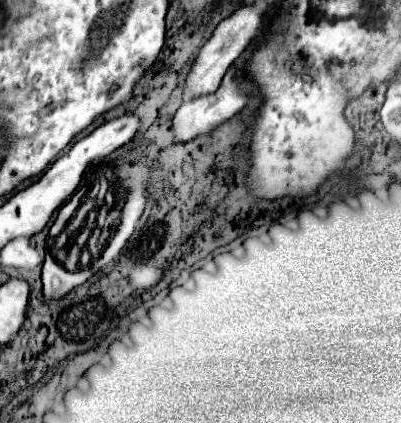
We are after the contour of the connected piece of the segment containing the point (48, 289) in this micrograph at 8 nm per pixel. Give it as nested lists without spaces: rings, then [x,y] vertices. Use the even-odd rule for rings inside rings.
[[[47,251],[43,263],[43,297],[61,299],[63,295],[67,295],[67,291],[75,289],[77,285],[83,285],[91,275],[91,269],[67,271],[65,265],[59,259],[55,259],[51,251]]]

